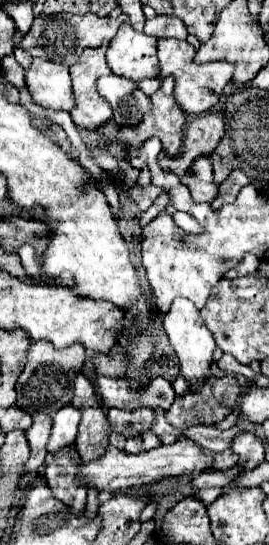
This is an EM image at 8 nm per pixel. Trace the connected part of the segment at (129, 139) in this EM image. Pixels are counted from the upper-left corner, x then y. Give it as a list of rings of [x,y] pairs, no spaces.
[[[171,76],[163,78],[161,88],[151,96],[151,112],[135,128],[119,128],[115,140],[123,144],[123,150],[129,154],[137,150],[145,140],[157,136],[169,156],[177,156],[183,142],[185,114],[175,106],[173,98],[175,80]]]

